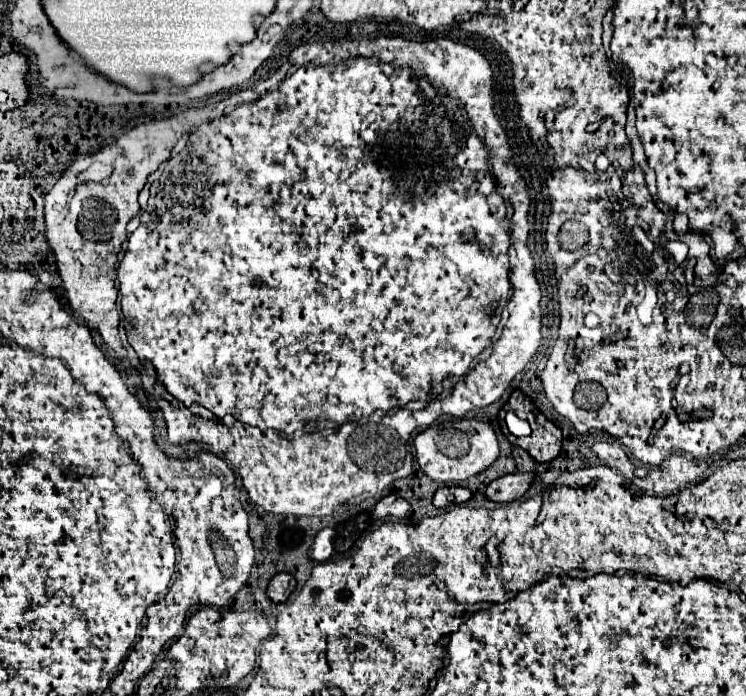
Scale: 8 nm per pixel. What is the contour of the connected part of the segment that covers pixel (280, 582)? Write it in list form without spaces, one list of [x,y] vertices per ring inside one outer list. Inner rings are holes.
[[[280,572],[280,574],[276,574],[276,576],[270,580],[270,584],[268,584],[268,598],[270,598],[272,602],[276,602],[276,604],[278,604],[278,602],[286,602],[294,588],[296,588],[294,576],[288,574],[288,572]]]

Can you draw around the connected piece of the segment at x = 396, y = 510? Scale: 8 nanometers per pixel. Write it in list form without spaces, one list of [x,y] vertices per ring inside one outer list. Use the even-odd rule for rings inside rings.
[[[390,494],[390,496],[382,498],[382,500],[374,506],[372,518],[376,518],[376,520],[380,520],[380,518],[384,518],[384,516],[404,518],[404,516],[408,514],[408,510],[410,510],[410,504],[408,504],[404,498],[396,496],[396,494]]]

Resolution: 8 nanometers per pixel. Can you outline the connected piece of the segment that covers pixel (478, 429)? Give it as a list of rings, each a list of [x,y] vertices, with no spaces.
[[[450,420],[430,426],[414,438],[416,460],[420,470],[438,484],[464,482],[486,470],[498,456],[498,440],[490,424],[480,420]]]

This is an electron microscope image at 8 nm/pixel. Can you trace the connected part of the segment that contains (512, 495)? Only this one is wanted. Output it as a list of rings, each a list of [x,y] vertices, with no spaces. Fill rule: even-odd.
[[[506,474],[486,486],[484,496],[492,502],[512,502],[524,496],[532,482],[532,476],[528,474]]]

